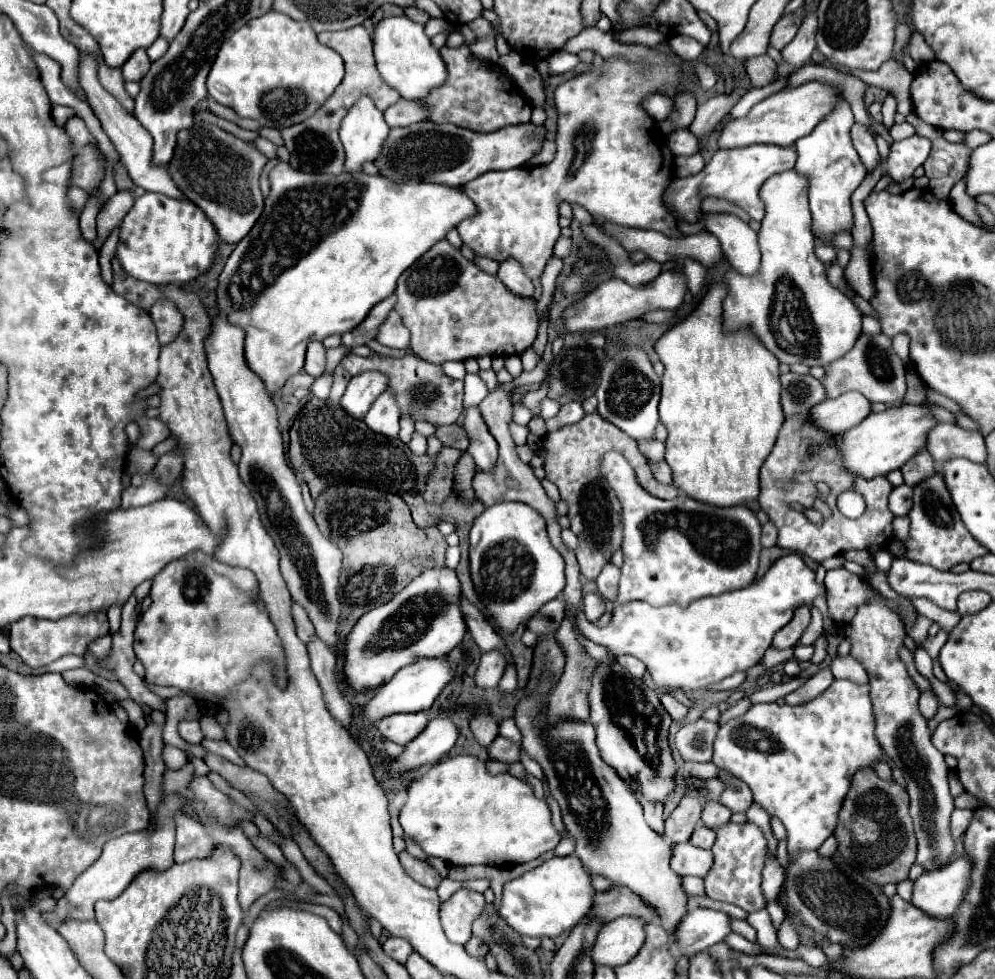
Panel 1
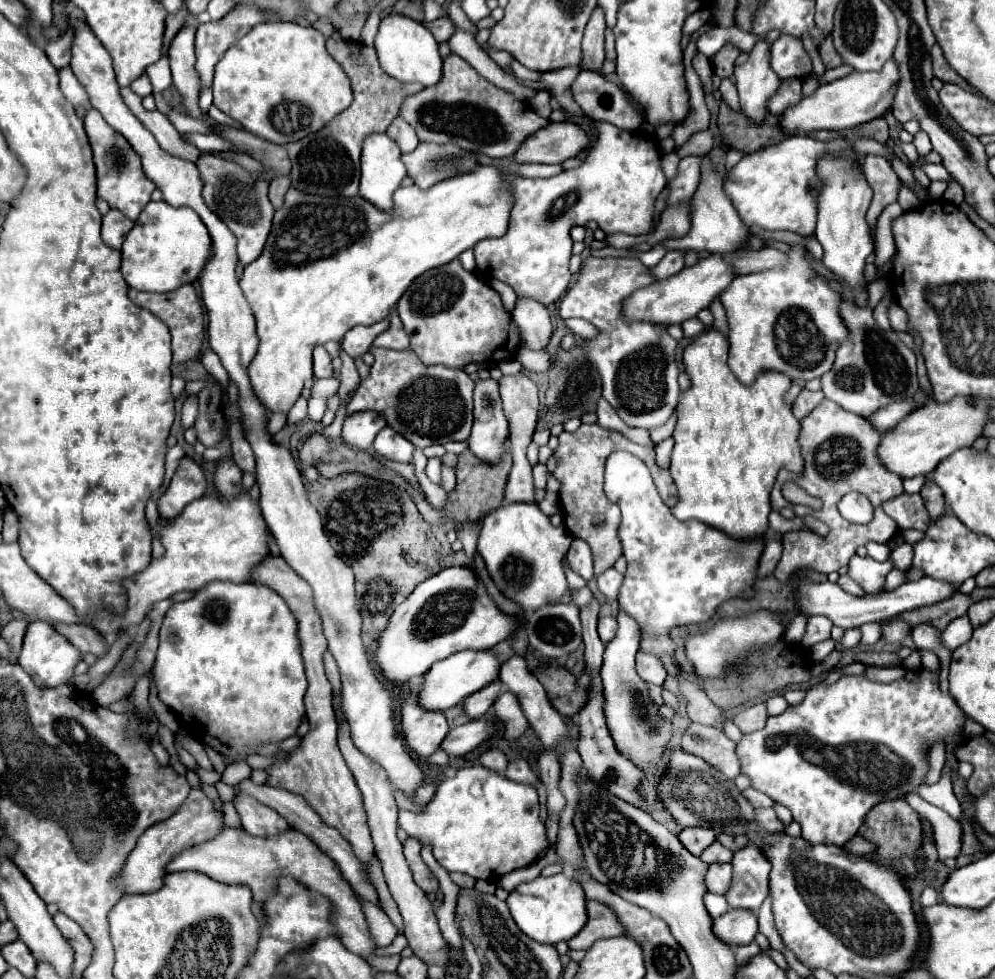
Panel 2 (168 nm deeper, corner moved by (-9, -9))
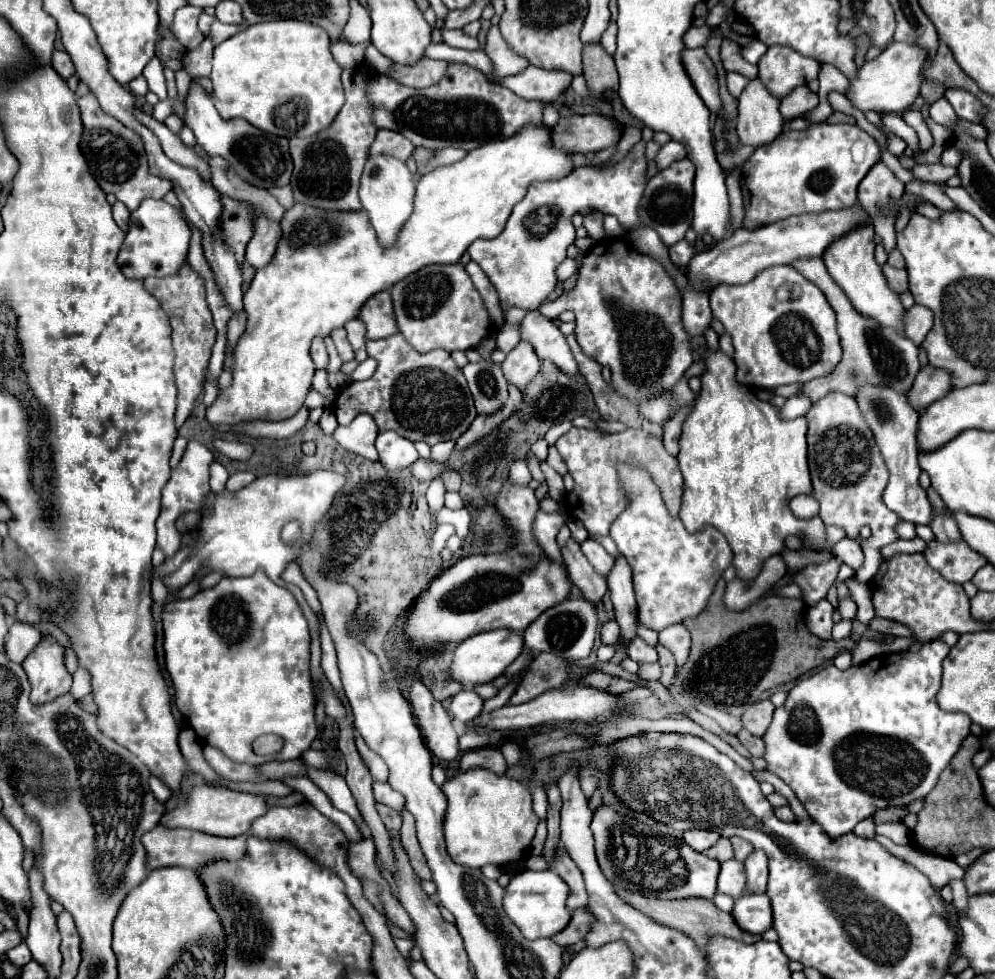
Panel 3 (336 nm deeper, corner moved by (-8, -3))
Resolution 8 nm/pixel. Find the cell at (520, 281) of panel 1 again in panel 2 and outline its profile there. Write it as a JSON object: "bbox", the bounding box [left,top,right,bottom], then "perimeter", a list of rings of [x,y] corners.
{"bbox":[513,299,553,351],"perimeter":[[[517,299],[513,321],[521,333],[521,347],[539,351],[545,349],[545,345],[549,345],[553,329],[549,311],[541,303],[533,299]]]}

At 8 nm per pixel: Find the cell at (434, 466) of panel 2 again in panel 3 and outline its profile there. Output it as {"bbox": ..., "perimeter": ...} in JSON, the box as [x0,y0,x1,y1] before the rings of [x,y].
{"bbox":[426,477,446,517],"perimeter":[[[436,477],[436,479],[430,483],[428,491],[426,491],[426,499],[428,499],[428,505],[430,505],[432,517],[434,517],[434,513],[436,513],[438,509],[444,507],[444,495],[446,495],[446,487],[444,487],[442,479]]]}

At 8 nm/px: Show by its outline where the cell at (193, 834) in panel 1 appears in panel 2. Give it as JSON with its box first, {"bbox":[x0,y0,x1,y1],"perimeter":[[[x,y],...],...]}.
{"bbox":[165,829,375,959],"perimeter":[[[223,829],[215,839],[205,841],[201,845],[193,845],[179,853],[171,863],[165,867],[167,873],[175,871],[199,871],[209,875],[215,881],[233,883],[233,885],[245,885],[251,889],[255,901],[263,901],[267,893],[271,893],[277,887],[279,877],[293,877],[307,885],[309,889],[329,897],[333,901],[333,923],[337,927],[341,943],[355,955],[367,959],[375,955],[375,941],[369,933],[369,923],[363,915],[361,903],[349,883],[341,877],[339,865],[315,843],[303,835],[297,829],[287,829],[283,833],[271,835],[271,837],[257,837],[247,833],[245,829]]]}

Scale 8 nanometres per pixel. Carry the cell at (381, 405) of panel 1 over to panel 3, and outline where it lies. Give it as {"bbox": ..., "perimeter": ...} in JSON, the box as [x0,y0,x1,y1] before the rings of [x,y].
{"bbox":[376,431,418,469],"perimeter":[[[380,431],[376,437],[376,449],[380,453],[380,463],[386,469],[404,469],[418,459],[418,451],[412,441],[406,441],[394,431]]]}

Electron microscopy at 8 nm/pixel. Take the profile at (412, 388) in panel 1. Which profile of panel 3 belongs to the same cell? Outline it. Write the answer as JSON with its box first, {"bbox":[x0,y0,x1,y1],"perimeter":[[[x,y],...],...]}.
{"bbox":[334,335,476,445],"perimeter":[[[394,335],[380,341],[366,341],[366,349],[368,355],[378,361],[376,373],[366,381],[356,381],[340,389],[334,405],[334,415],[340,425],[350,423],[358,413],[370,413],[378,423],[380,431],[392,429],[410,441],[424,441],[428,445],[436,445],[440,441],[450,441],[450,439],[456,441],[470,427],[470,423],[476,417],[474,401],[468,391],[468,383],[462,371],[458,369],[458,365],[454,363],[454,359],[450,357],[450,353],[436,349],[426,355],[420,355],[418,351],[410,349],[410,345],[406,345],[406,339],[402,335]]]}

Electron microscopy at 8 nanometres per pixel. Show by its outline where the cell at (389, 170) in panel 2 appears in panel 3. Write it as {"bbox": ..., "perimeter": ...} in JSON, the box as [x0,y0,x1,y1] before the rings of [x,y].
{"bbox":[360,155,414,247],"perimeter":[[[370,155],[360,179],[360,201],[368,211],[370,223],[378,233],[378,241],[388,247],[394,243],[396,233],[404,225],[404,221],[412,213],[412,197],[414,197],[414,181],[406,167],[406,163],[398,161],[392,155]]]}

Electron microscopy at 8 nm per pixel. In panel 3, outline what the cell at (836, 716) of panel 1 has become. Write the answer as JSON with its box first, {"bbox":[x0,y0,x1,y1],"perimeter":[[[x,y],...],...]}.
{"bbox":[762,639,970,839],"perimeter":[[[936,639],[924,643],[916,653],[902,651],[878,655],[846,671],[838,671],[834,665],[822,667],[792,687],[786,699],[790,701],[790,711],[786,707],[774,711],[772,723],[762,735],[766,745],[766,771],[790,785],[810,819],[816,821],[828,837],[836,839],[850,833],[878,809],[908,805],[918,797],[926,797],[936,785],[942,769],[958,751],[962,739],[970,735],[970,717],[958,711],[944,711],[936,701],[942,661],[948,651],[950,647]]]}

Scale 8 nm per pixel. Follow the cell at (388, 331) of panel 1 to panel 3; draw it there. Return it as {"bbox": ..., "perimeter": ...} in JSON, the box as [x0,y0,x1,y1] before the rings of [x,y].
{"bbox":[358,291,398,339],"perimeter":[[[382,291],[366,301],[358,315],[368,329],[368,339],[386,339],[398,333],[392,299],[388,291]]]}

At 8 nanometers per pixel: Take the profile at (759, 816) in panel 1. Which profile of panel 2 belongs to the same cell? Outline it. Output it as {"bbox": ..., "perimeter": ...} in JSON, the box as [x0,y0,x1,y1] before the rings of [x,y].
{"bbox":[743,787,773,807],"perimeter":[[[751,787],[751,789],[745,789],[743,795],[751,801],[753,807],[773,807],[773,801],[771,801],[765,793],[761,793],[761,791],[753,789],[753,787]]]}

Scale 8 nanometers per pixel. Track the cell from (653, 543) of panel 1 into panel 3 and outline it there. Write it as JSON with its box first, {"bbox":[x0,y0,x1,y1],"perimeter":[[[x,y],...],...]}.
{"bbox":[610,463,732,631],"perimeter":[[[620,463],[618,479],[630,501],[612,523],[610,537],[632,569],[640,623],[648,629],[662,631],[670,625],[682,623],[686,617],[700,615],[708,605],[716,581],[732,565],[728,541],[712,525],[688,533],[682,521],[668,513],[660,489],[644,467]]]}

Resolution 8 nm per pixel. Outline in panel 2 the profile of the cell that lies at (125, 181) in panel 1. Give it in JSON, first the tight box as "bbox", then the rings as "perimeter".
{"bbox":[85,109,155,219],"perimeter":[[[89,109],[85,115],[85,131],[93,149],[93,161],[97,167],[97,195],[109,203],[111,209],[119,209],[129,219],[137,219],[143,207],[151,201],[151,193],[155,191],[155,185],[147,175],[143,173],[141,157],[133,151],[133,147],[127,143],[123,135],[113,131],[107,121],[99,115],[99,111]]]}

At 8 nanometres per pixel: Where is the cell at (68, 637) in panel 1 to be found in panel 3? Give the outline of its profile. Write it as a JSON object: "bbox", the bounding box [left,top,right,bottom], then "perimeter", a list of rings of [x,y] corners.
{"bbox":[22,635,72,705],"perimeter":[[[42,635],[38,647],[24,659],[22,667],[32,685],[32,703],[40,705],[70,691],[72,675],[64,665],[64,649],[52,635]]]}

